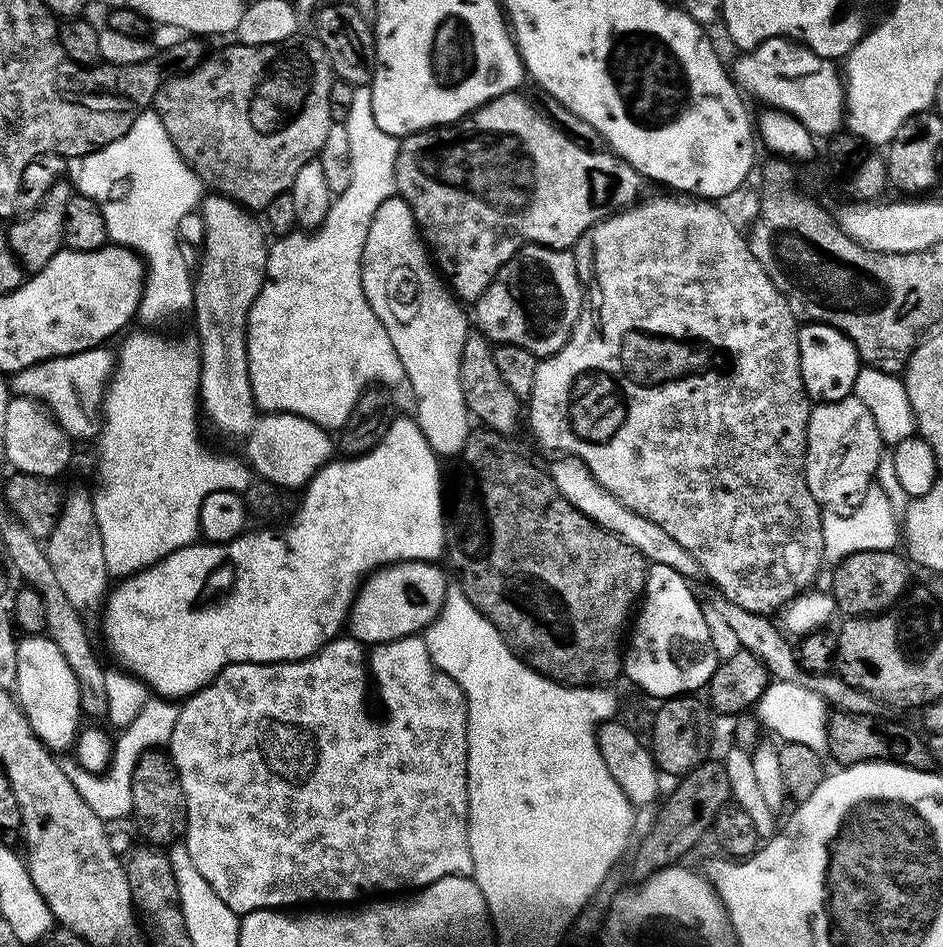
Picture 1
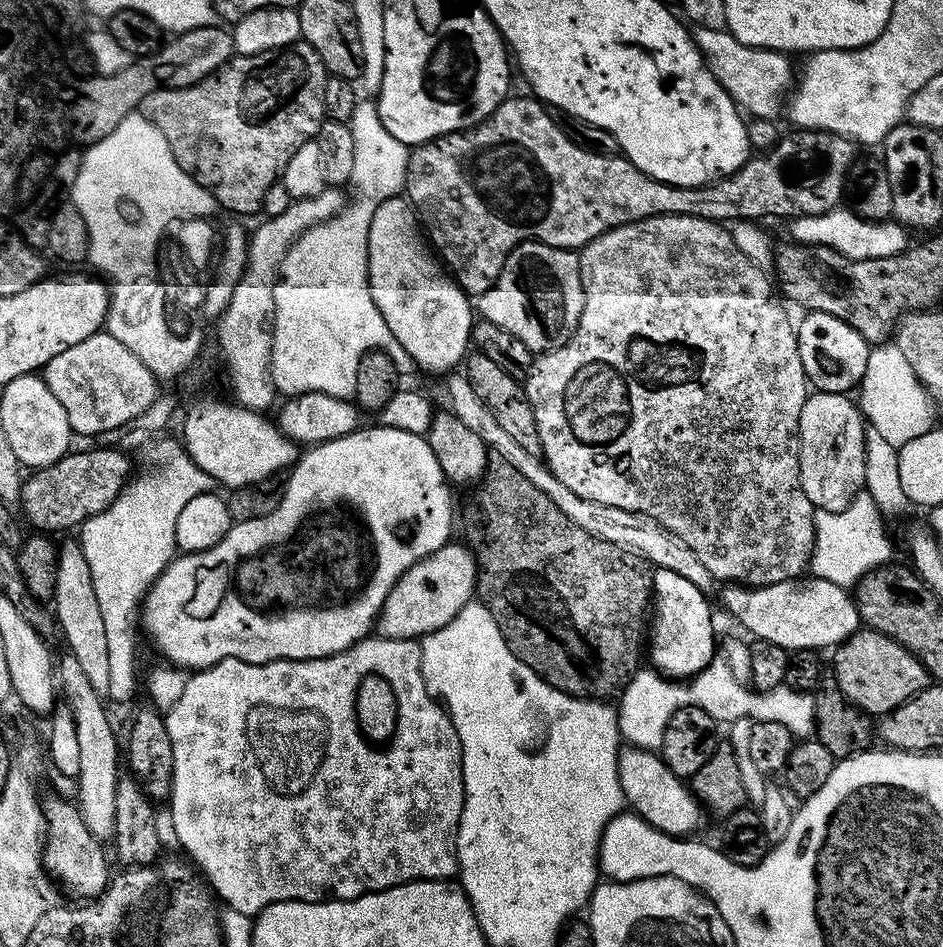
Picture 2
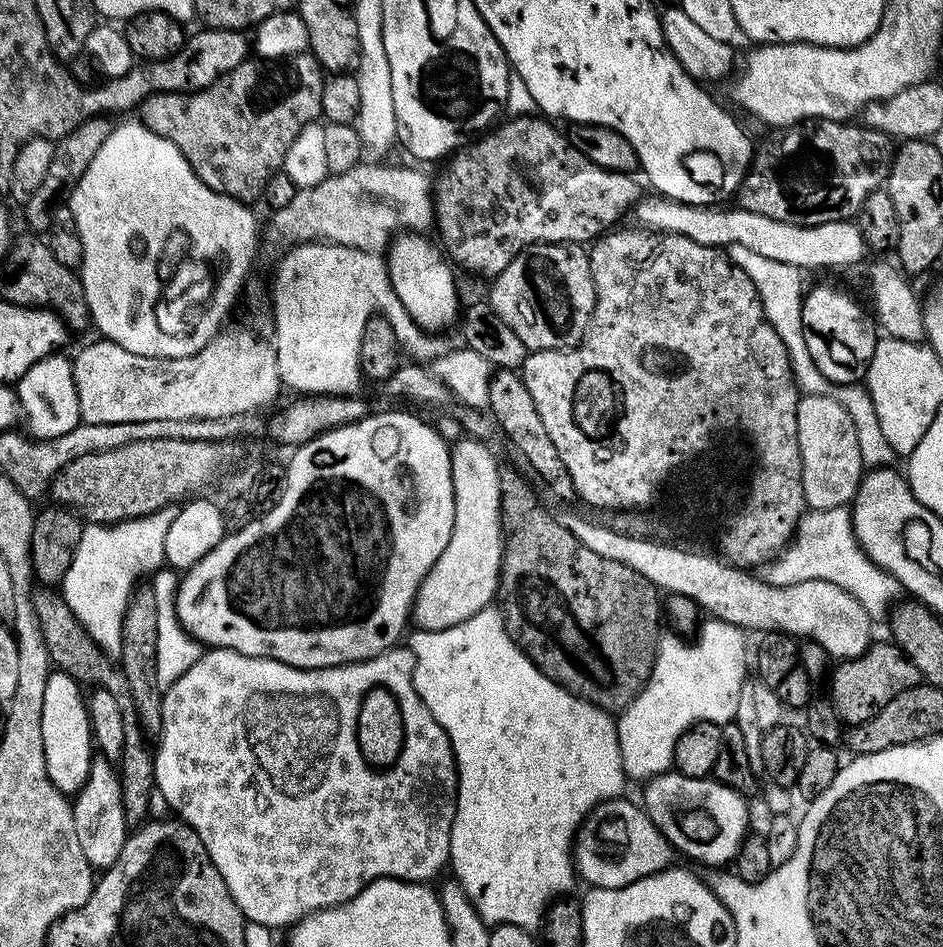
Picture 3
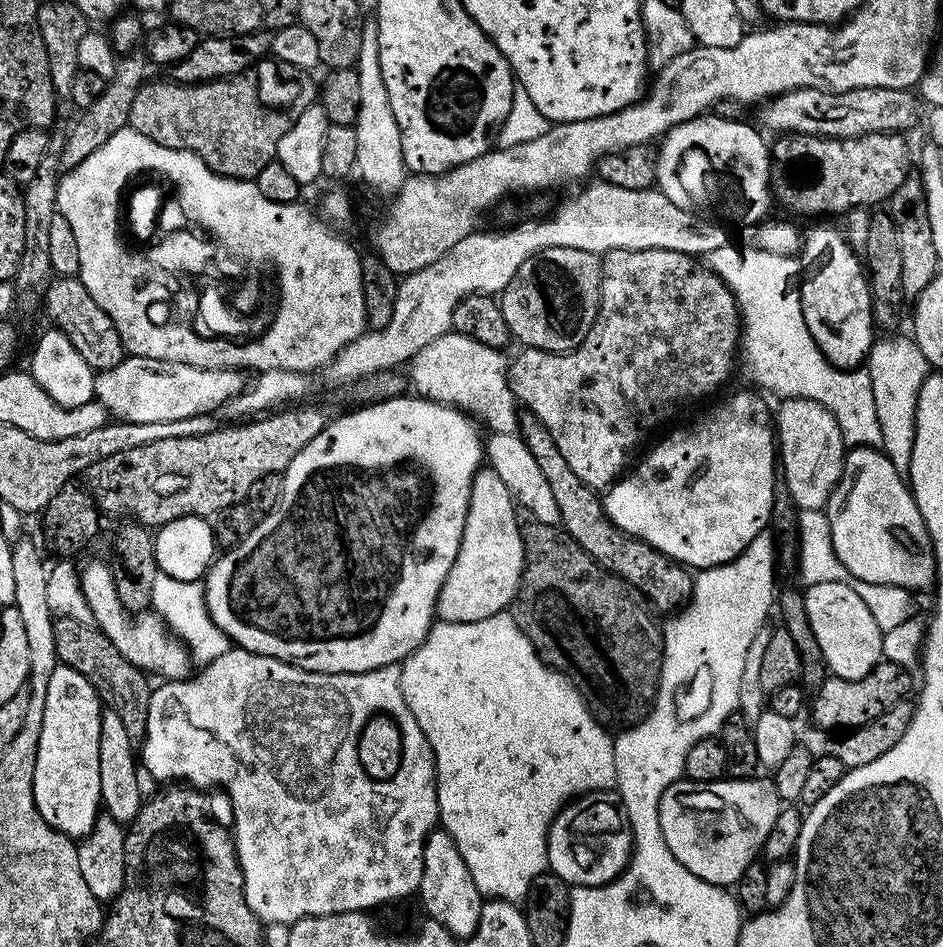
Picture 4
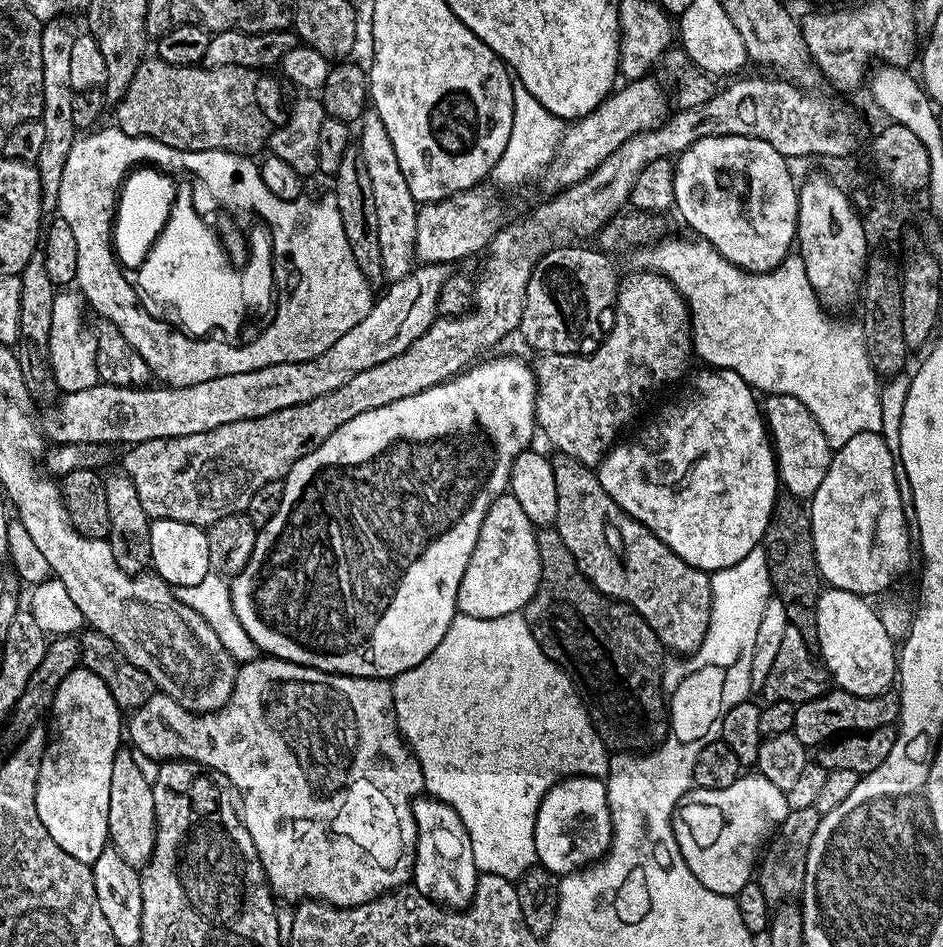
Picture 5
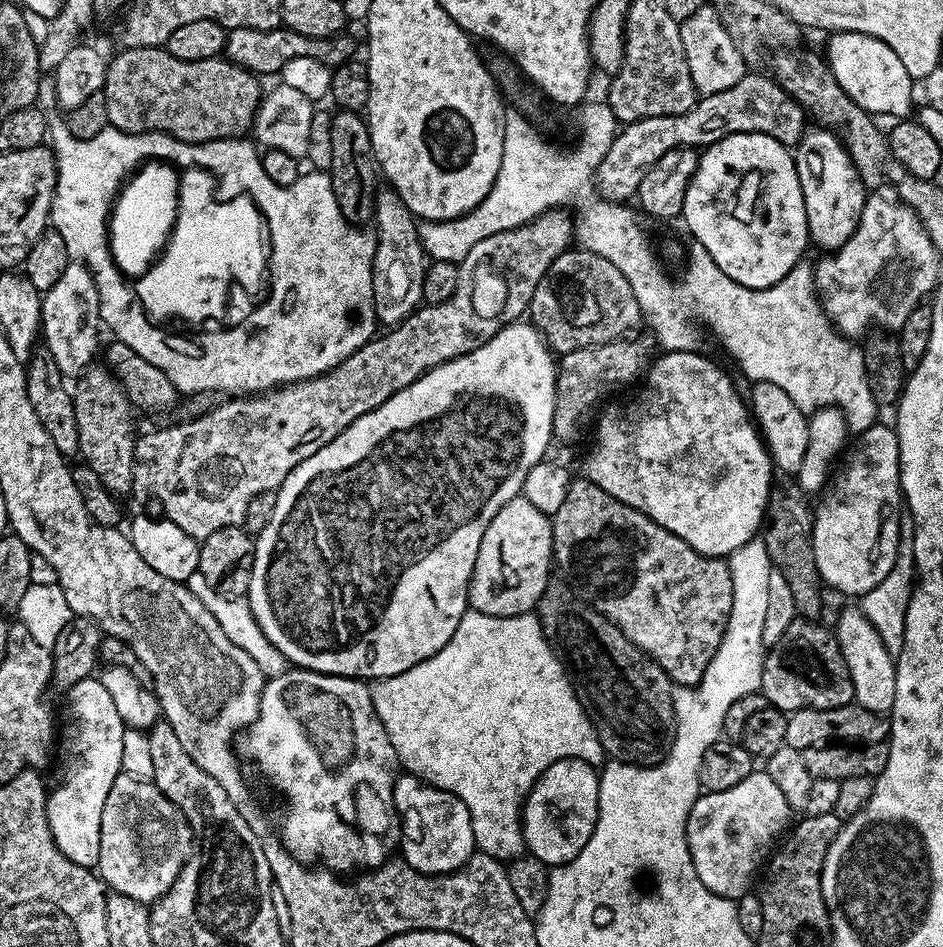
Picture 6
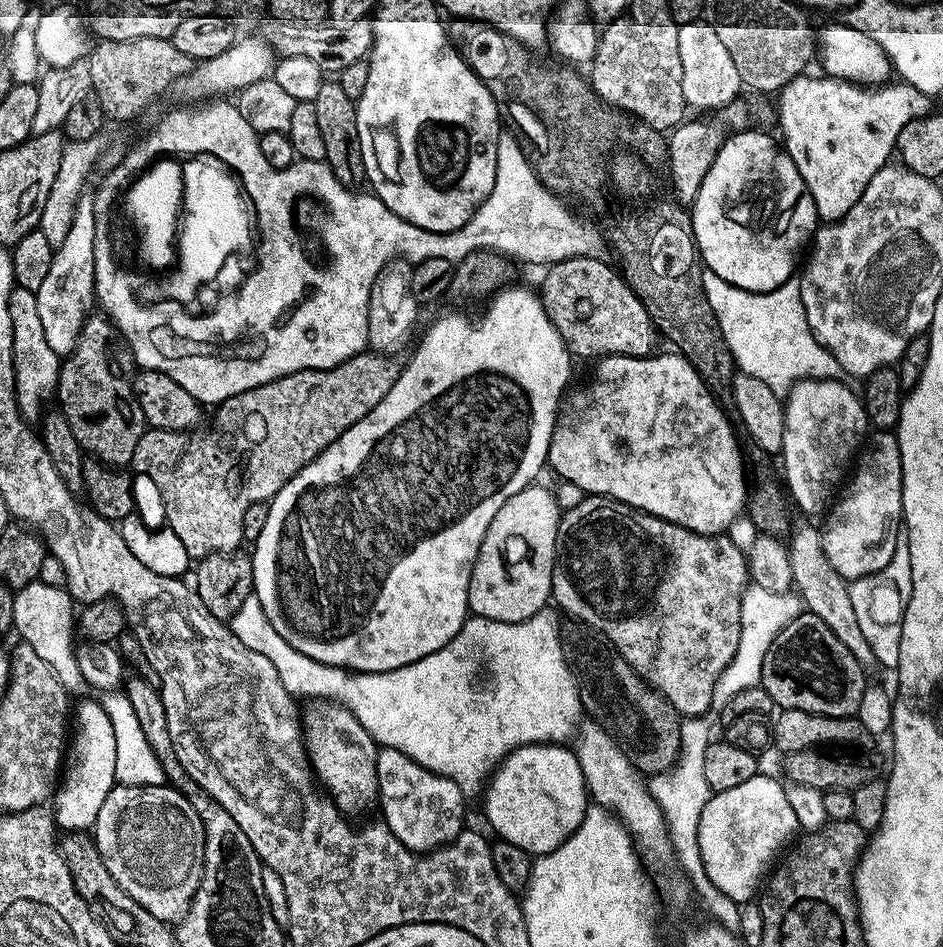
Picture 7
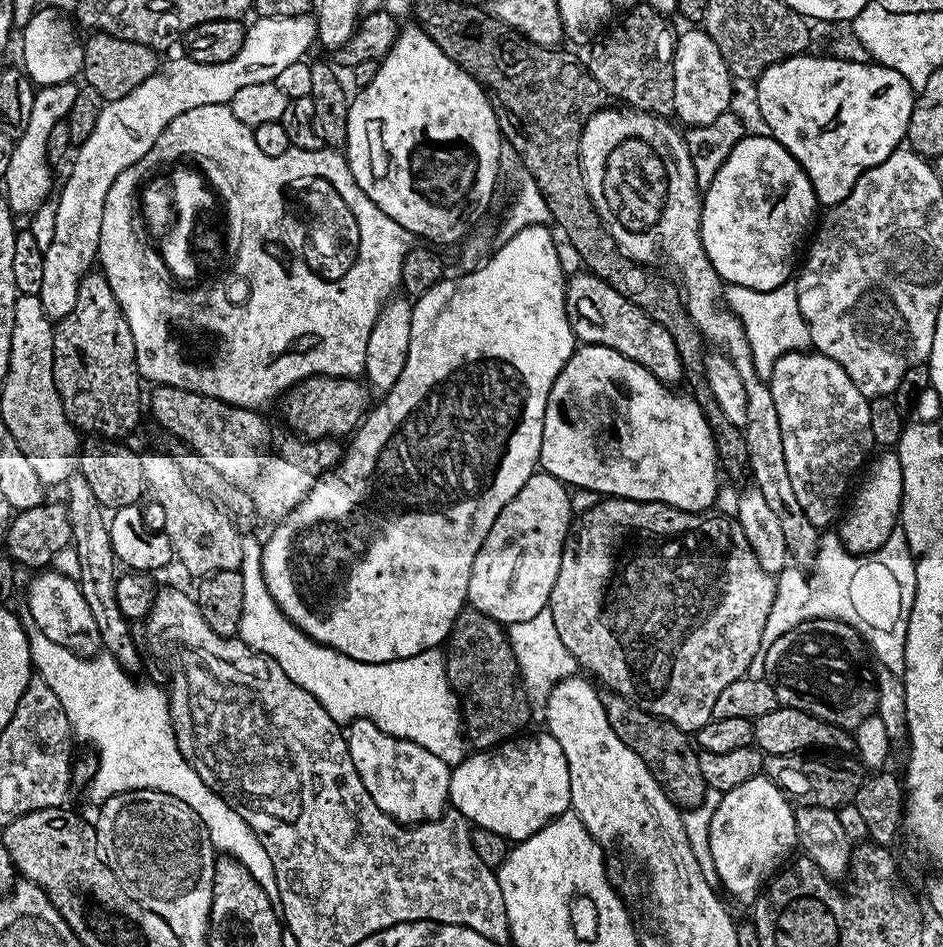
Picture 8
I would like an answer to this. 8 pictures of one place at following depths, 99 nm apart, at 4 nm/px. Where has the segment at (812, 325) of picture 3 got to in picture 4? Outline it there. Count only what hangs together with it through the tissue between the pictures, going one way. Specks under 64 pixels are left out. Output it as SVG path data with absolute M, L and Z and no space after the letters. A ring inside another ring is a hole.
M812 228L802 240L802 256L805 261L824 260L812 273L805 275L800 281L800 305L806 318L806 326L810 330L810 338L822 350L822 354L836 368L856 370L867 361L868 352L874 341L874 325L872 322L872 289L868 287L868 277L861 257L850 245L841 229Z

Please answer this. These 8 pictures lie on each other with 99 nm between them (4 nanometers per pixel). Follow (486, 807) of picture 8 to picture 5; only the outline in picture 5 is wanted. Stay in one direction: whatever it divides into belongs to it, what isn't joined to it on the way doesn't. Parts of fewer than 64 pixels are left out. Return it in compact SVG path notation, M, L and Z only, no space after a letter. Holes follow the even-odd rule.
M566 776L542 798L534 826L538 864L555 874L576 872L603 860L612 844L608 786L595 776Z

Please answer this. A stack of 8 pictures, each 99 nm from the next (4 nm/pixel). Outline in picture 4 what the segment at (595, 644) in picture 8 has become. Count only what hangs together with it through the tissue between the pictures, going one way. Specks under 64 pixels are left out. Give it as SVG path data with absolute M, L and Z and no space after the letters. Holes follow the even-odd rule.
M525 411L519 417L518 435L526 442L530 454L538 461L538 467L546 482L550 482L550 490L554 490L554 502L558 502L558 514L563 531L572 537L586 554L590 554L607 572L621 576L626 582L635 584L642 595L648 598L653 609L672 614L688 603L693 588L693 573L685 565L676 563L669 556L662 555L644 540L637 536L628 536L614 522L610 522L604 513L604 506L597 489L590 487L574 470L570 470L566 458L562 458L562 450L550 438L550 430L542 426L542 422L534 413Z

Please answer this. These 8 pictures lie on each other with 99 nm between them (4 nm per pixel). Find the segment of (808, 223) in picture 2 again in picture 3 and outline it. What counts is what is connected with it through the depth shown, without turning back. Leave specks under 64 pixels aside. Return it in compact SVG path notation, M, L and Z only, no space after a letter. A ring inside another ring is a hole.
M659 194L645 195L634 209L635 223L642 228L650 228L654 232L673 232L686 238L694 238L694 242L702 242L702 246L714 246L727 250L731 244L747 246L754 254L762 254L762 258L774 258L774 262L786 262L790 266L807 270L807 268L844 268L847 264L856 264L865 259L866 245L864 236L852 220L826 222L822 226L794 226L790 222L778 222L774 218L766 218L766 214L754 214L739 206L705 206L703 204L683 204L677 200L669 200Z

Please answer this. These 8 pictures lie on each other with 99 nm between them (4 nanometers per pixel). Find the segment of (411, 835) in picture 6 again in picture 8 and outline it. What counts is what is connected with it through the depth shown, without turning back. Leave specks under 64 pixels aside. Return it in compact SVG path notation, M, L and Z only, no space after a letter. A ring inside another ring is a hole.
M353 720L351 724L347 725L346 735L350 758L354 762L354 770L358 770L358 774L362 778L362 786L366 786L366 790L370 794L370 798L374 798L378 810L392 816L400 824L409 826L425 824L428 820L437 820L438 817L444 815L450 804L448 795L452 777L452 768L445 760L437 758L435 754L430 754L430 750L426 750L414 742L386 734L369 720Z

